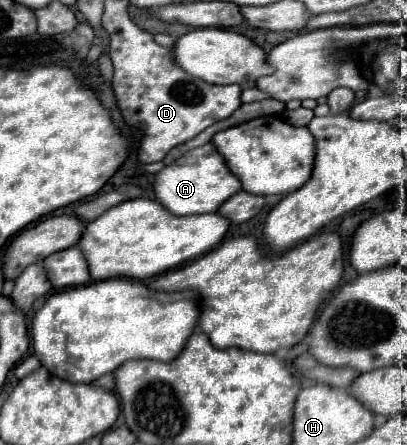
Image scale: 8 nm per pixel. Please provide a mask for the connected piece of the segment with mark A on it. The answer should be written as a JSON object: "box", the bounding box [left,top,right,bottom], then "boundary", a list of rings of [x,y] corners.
{"box":[155,143,241,217],"boundary":[[[213,143],[187,151],[183,157],[179,157],[179,161],[165,167],[155,177],[157,201],[163,203],[163,207],[177,217],[217,211],[219,205],[223,205],[223,201],[227,201],[237,191],[241,191],[241,181],[225,165],[225,159]]]}

